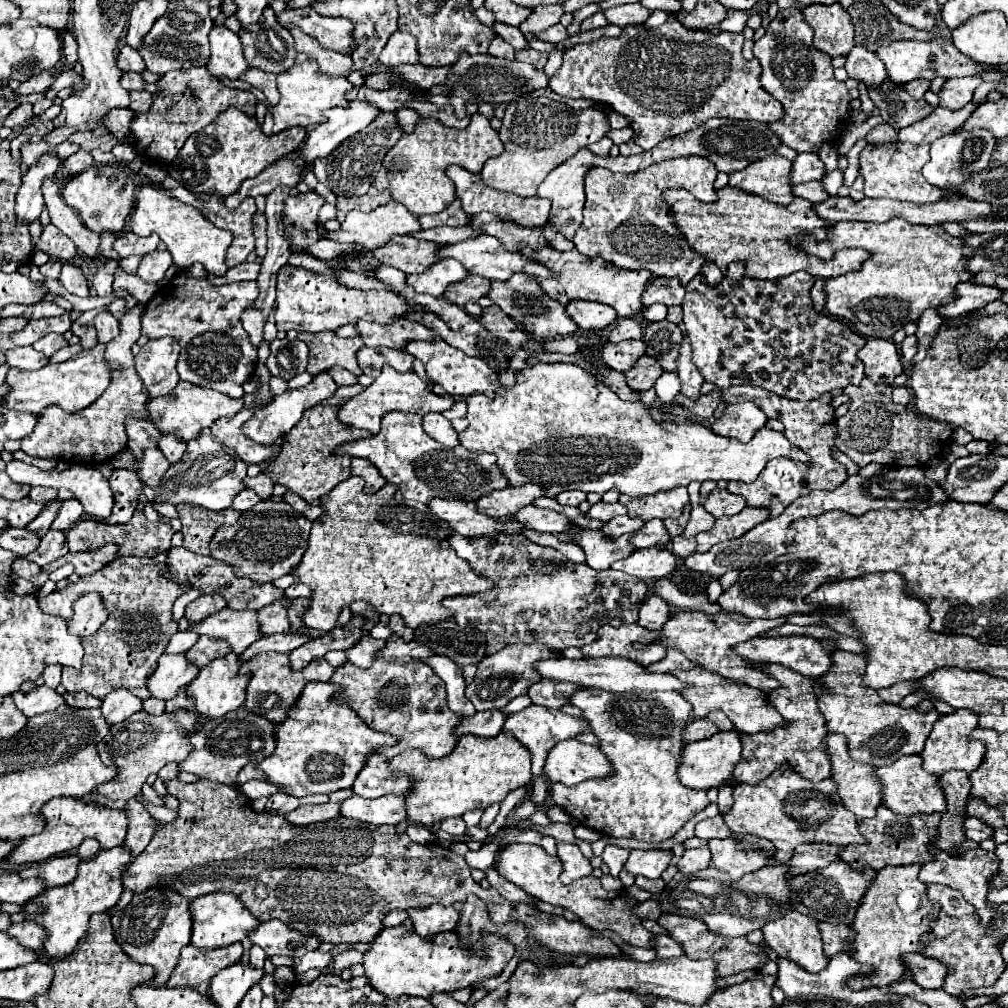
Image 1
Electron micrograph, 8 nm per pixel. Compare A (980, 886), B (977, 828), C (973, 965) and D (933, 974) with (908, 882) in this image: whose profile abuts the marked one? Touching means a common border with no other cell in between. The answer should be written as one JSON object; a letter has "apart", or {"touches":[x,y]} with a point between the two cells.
{"A":{"touches":[919,877]},"B":"apart","C":{"touches":[933,921]},"D":{"touches":[908,955]}}

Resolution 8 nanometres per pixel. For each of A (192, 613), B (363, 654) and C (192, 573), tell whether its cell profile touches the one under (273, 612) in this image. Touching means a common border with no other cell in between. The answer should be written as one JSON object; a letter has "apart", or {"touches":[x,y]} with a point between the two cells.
{"A":"apart","B":"apart","C":{"touches":[270,604]}}

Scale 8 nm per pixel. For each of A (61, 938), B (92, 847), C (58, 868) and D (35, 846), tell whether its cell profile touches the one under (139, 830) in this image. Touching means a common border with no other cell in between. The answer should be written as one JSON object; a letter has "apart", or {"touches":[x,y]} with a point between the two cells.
{"A":{"touches":[129,850]},"B":"apart","C":"apart","D":{"touches":[128,825]}}

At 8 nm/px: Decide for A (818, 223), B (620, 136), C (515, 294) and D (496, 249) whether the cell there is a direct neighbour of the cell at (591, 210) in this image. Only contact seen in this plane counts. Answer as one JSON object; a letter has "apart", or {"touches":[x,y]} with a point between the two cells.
{"A":{"touches":[674,219]},"B":"apart","C":"apart","D":"apart"}

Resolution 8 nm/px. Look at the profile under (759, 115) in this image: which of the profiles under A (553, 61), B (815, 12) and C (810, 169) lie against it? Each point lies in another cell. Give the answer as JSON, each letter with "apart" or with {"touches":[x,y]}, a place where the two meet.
{"A":{"touches":[559,67]},"B":"apart","C":"apart"}

